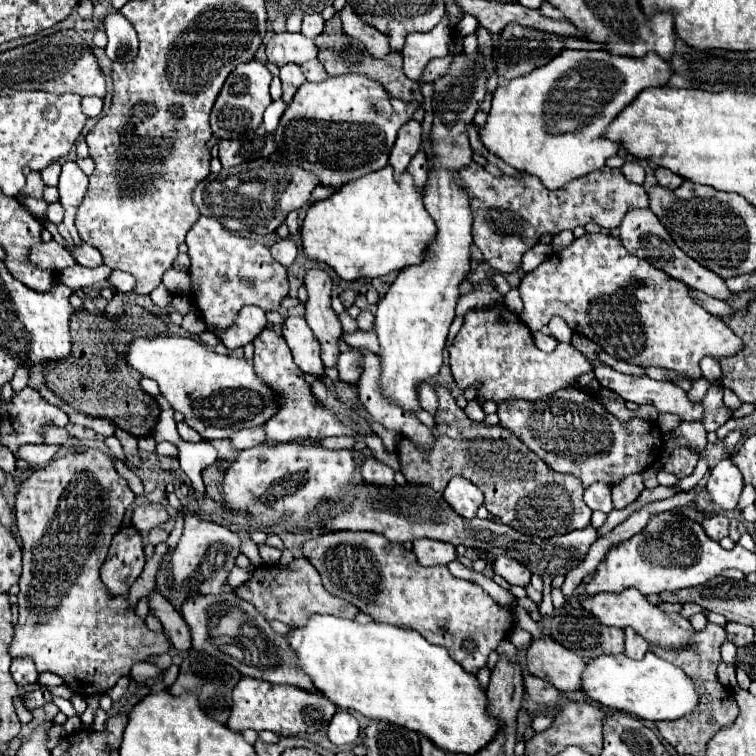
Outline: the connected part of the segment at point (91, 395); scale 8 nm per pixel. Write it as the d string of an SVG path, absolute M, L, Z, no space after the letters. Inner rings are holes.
M125 306L125 316L119 322L109 322L105 316L93 316L87 310L79 310L73 314L71 320L71 342L73 352L65 360L45 364L45 384L47 388L61 398L69 408L83 412L91 418L107 418L115 422L115 426L127 430L133 436L147 436L151 434L157 418L159 418L159 404L141 390L139 380L141 374L131 370L123 360L123 350L127 340L133 336L159 336L165 334L165 322L153 314L149 314L141 306ZM117 344L117 372L107 372L105 352Z

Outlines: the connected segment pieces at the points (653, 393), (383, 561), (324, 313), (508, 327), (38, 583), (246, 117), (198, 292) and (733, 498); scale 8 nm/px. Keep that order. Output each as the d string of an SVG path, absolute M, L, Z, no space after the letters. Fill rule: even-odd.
M599 364L595 368L595 376L599 380L599 384L603 388L609 388L613 392L617 392L623 400L631 400L635 404L651 404L655 406L659 412L669 412L669 414L677 414L681 420L703 420L705 416L705 406L703 402L693 402L687 398L687 392L683 388L679 388L677 384L673 382L657 382L657 380L651 380L647 376L643 378L637 378L637 376L627 376L627 374L621 374L617 370L613 370L611 366L605 366L605 364Z
M341 530L315 536L303 544L303 554L319 572L323 586L325 590L329 590L329 594L351 602L361 612L369 614L375 622L417 630L427 642L445 646L449 656L469 674L477 674L487 664L489 654L497 650L499 642L505 640L515 626L513 610L507 606L499 606L479 584L451 576L447 566L425 568L417 562L413 552L405 552L401 544L393 544L375 532ZM467 640L475 642L475 652L465 650Z
M311 268L305 274L305 288L309 300L305 304L305 320L321 342L321 360L325 366L335 366L339 356L339 336L343 334L341 322L331 308L331 276L321 268Z
M501 302L493 304L487 310L469 310L465 314L465 322L449 348L449 358L451 358L451 372L455 378L455 384L461 390L475 386L479 398L491 400L495 404L501 404L511 398L539 402L547 396L553 396L561 388L573 386L581 374L587 374L593 370L589 360L579 350L575 350L571 344L559 344L559 348L555 348L551 354L541 352L535 346L531 330L519 320L519 316L515 312L505 308L505 304L501 304Z
M95 448L51 460L23 480L15 494L15 516L23 542L23 574L19 580L21 592L17 594L19 622L15 626L13 642L9 644L9 656L31 658L39 674L59 674L65 678L65 684L83 698L105 694L119 678L129 676L133 664L169 650L167 636L149 632L145 620L137 618L135 612L127 608L127 596L109 596L99 578L99 568L107 556L109 542L113 534L119 532L123 516L133 502L135 494L127 480L113 468L111 458Z
M251 60L245 64L239 64L225 80L223 90L219 92L213 110L211 110L211 130L219 140L235 140L237 136L243 136L249 130L257 130L263 118L265 108L271 104L269 96L269 84L271 84L271 72L261 64L259 60Z
M201 216L193 228L187 232L187 246L189 246L189 258L191 258L191 268L189 268L189 276L191 276L191 294L193 294L193 302L199 310L199 314L205 320L205 326L209 332L217 332L217 330L225 330L231 328L237 320L237 314L243 306L253 304L259 306L263 312L275 312L279 308L279 302L283 296L287 296L289 292L289 282L287 282L287 272L285 268L275 262L269 254L269 248L237 236L229 230L225 230L215 218L205 218Z
M729 458L721 460L715 468L709 472L709 482L707 482L707 494L711 500L723 508L723 510L733 510L737 506L737 498L743 488L743 478L737 466Z

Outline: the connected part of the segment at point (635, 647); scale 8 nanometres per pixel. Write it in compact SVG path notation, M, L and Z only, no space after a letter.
M625 628L625 654L629 658L641 660L647 650L649 650L647 640L643 636L639 636L633 628Z

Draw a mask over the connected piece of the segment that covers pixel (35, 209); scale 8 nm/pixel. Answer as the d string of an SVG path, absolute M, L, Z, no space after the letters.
M25 198L25 200L23 200L23 206L25 206L33 216L45 216L45 212L47 212L47 208L49 208L49 202Z

